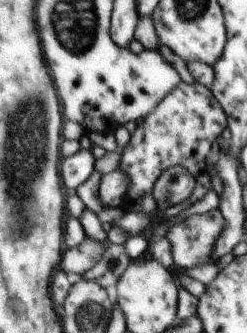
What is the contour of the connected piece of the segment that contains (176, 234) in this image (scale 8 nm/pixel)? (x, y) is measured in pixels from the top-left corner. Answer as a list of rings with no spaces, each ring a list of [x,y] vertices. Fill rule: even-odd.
[[[219,209],[192,214],[171,227],[166,238],[171,245],[174,263],[178,268],[190,269],[210,263],[213,246],[224,229],[225,219]]]

